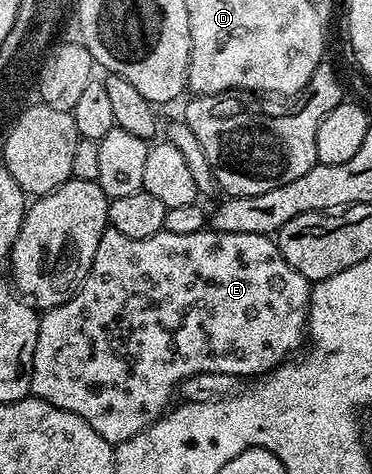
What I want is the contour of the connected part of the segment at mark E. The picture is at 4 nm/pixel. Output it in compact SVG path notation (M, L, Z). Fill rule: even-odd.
M108 229L100 237L100 245L96 245L92 269L77 293L64 305L41 312L30 370L30 395L35 399L48 401L60 409L68 409L68 413L76 413L76 417L84 417L84 421L88 421L88 425L92 425L92 429L96 429L96 433L100 433L100 437L104 437L104 441L111 445L123 443L162 418L171 406L170 398L175 398L184 380L194 374L224 373L241 377L261 377L281 363L287 362L295 354L293 351L307 338L311 290L311 284L306 278L293 271L288 261L284 261L277 242L269 235L224 233L213 229L203 229L194 233L160 230L152 237L137 239L124 237L124 233Z

